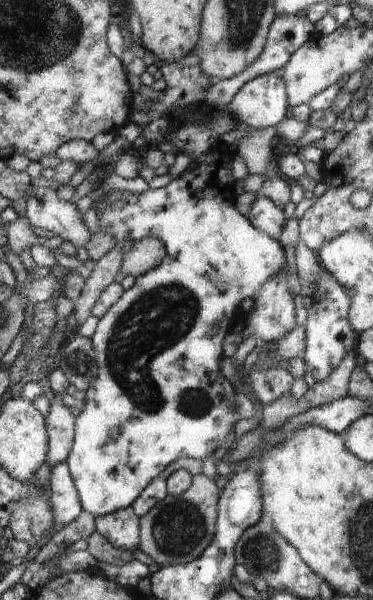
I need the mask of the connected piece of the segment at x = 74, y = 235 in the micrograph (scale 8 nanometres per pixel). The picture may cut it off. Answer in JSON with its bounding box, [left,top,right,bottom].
[27,185,92,247]

